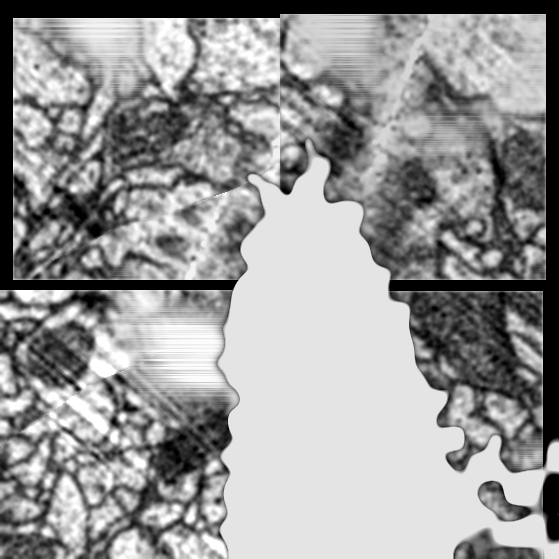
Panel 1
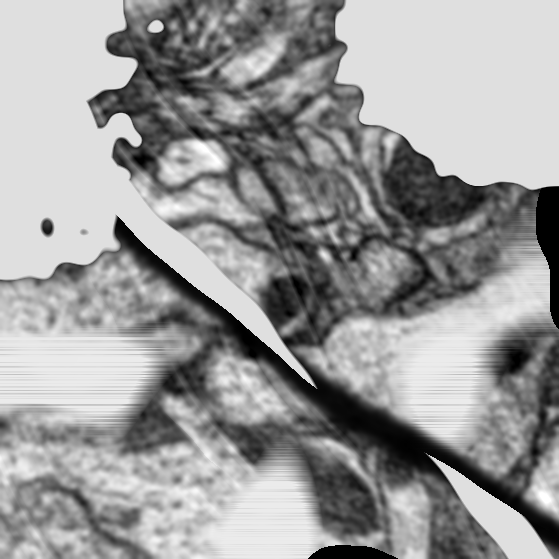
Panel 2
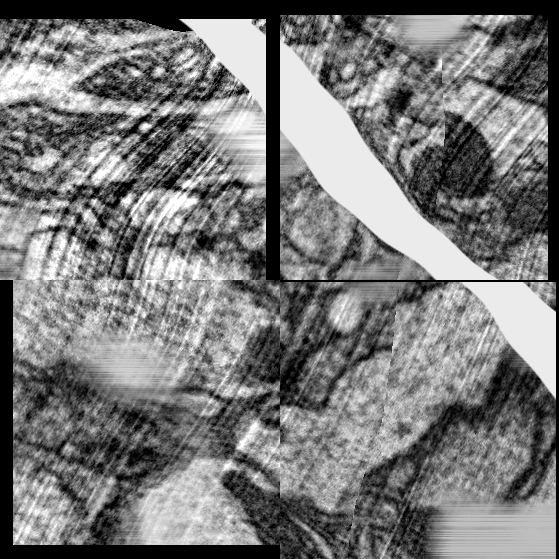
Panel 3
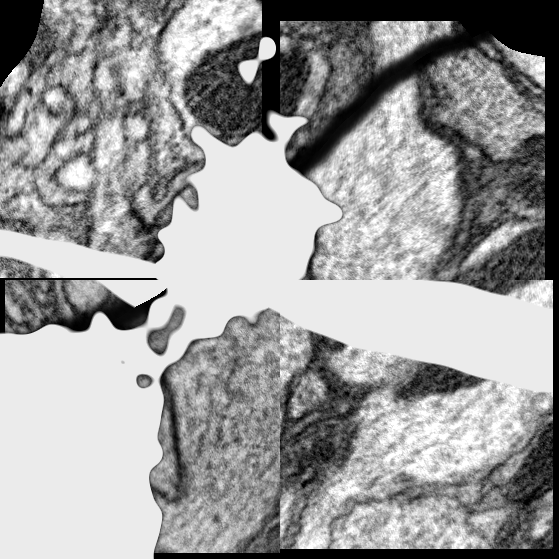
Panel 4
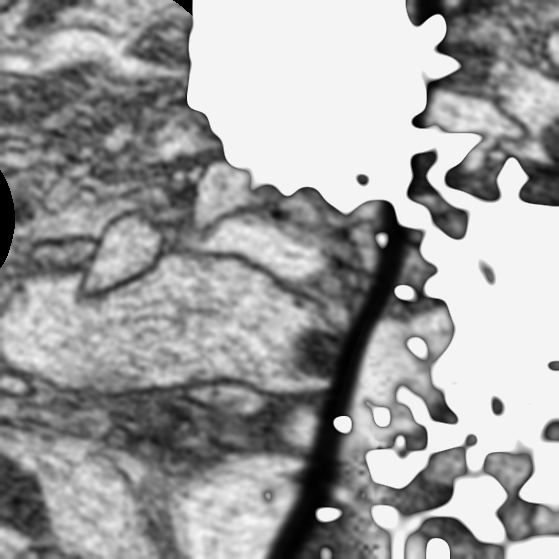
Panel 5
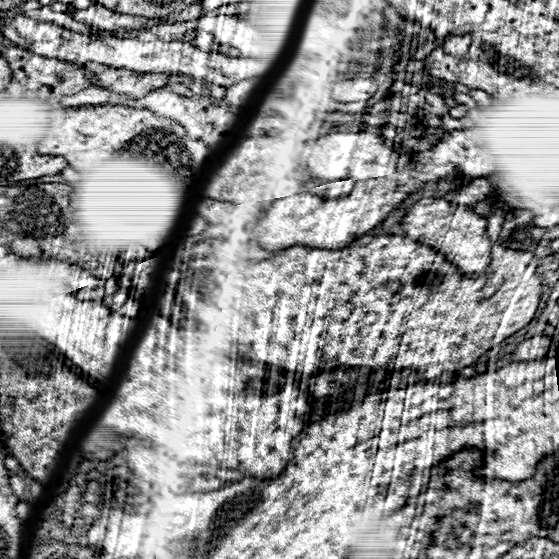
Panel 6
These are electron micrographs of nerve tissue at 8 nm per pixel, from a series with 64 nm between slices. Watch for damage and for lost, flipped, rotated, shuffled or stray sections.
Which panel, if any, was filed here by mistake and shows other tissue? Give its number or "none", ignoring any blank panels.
1

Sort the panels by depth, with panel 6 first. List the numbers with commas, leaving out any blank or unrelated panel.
6, 2, 4, 5, 3

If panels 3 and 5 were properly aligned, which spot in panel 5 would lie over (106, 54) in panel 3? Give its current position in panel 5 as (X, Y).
(148, 14)

